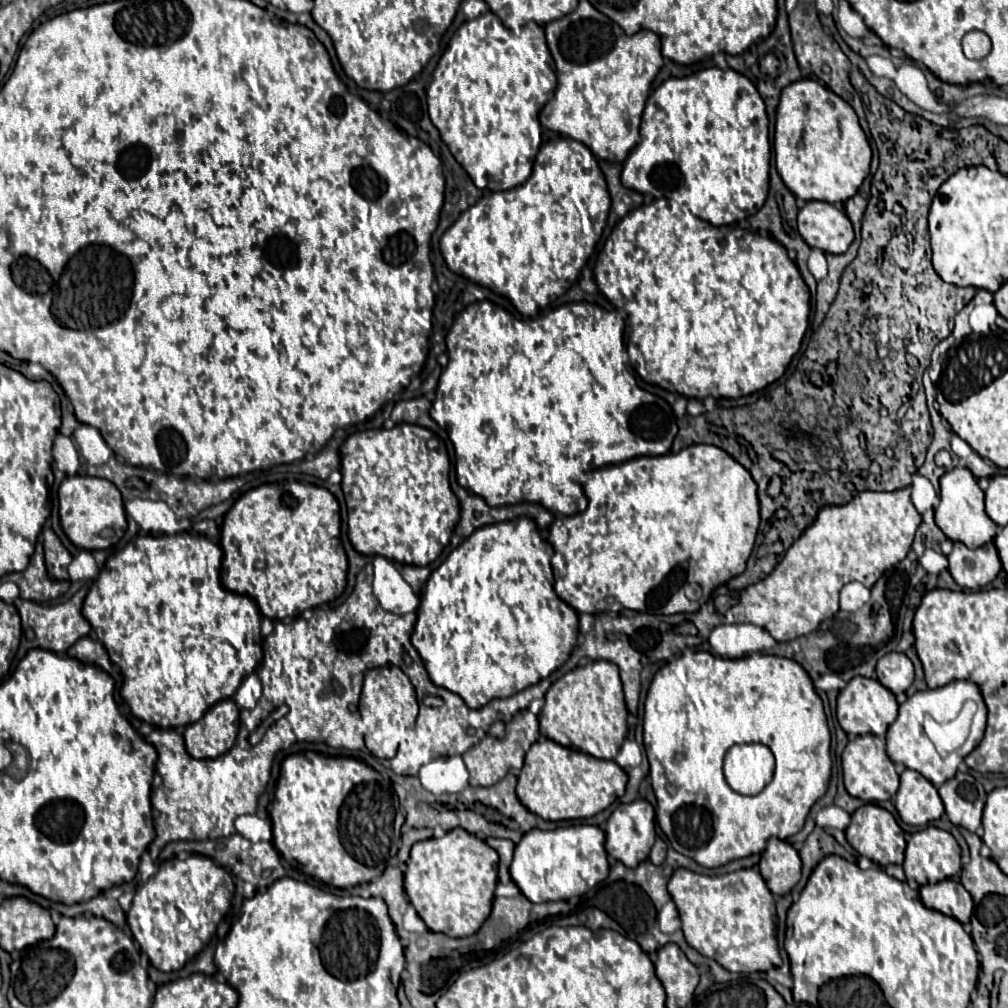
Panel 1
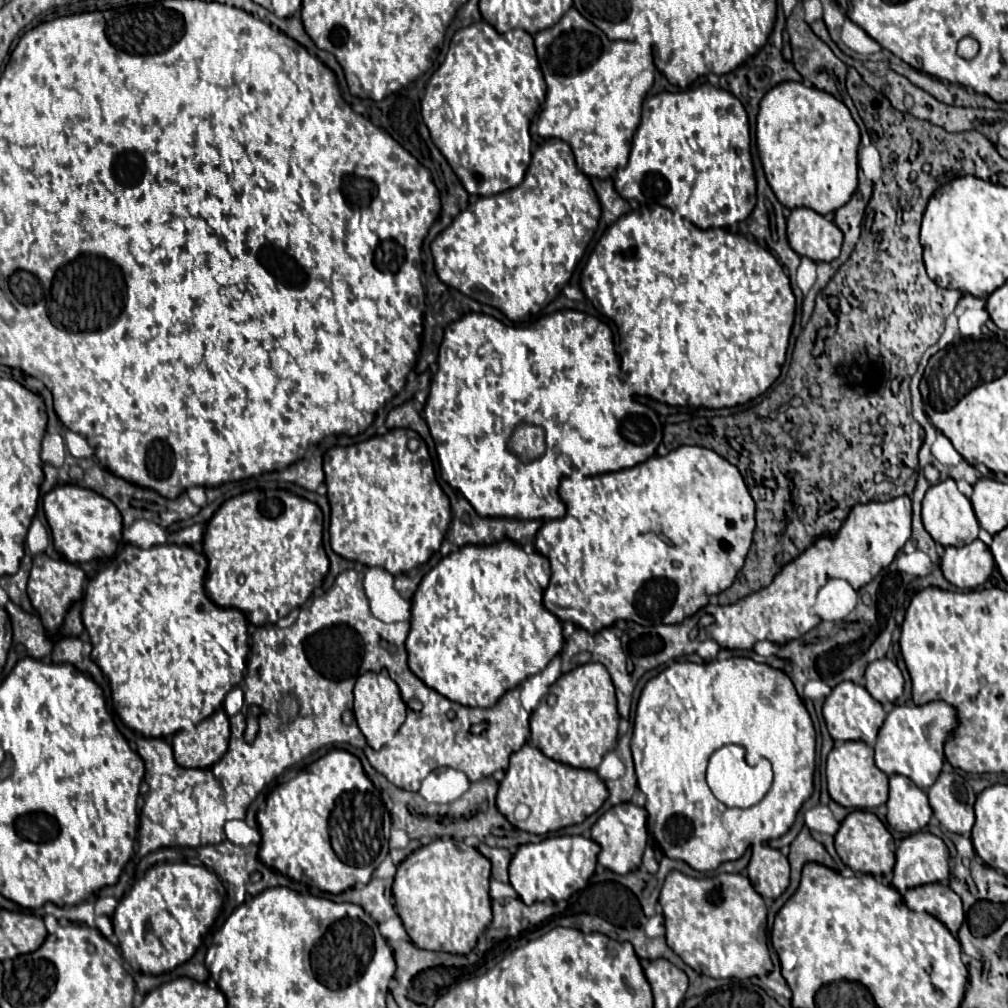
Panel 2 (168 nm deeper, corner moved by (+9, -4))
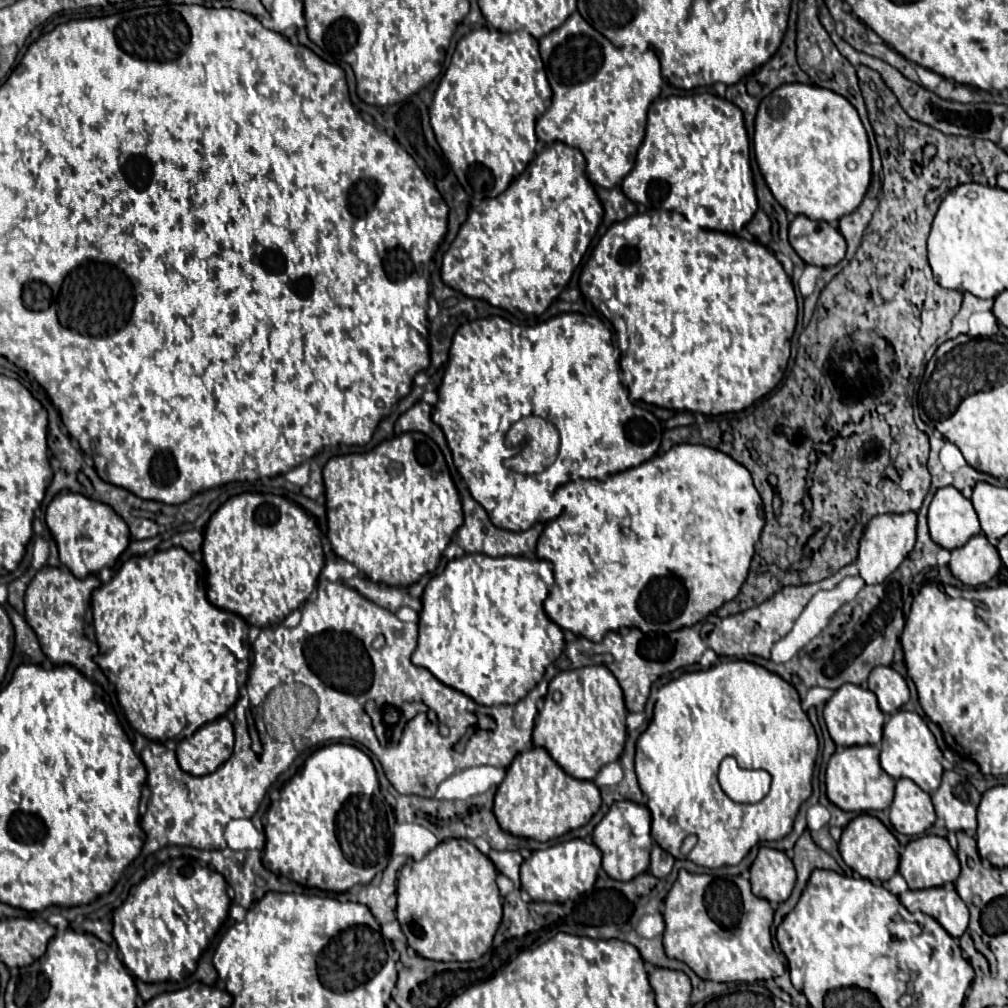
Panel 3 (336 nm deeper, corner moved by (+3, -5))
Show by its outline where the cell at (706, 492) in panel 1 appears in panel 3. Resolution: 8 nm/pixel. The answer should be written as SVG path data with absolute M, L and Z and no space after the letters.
M677 444L661 456L655 456L631 470L611 474L605 480L571 480L557 490L557 500L565 506L565 510L559 518L551 520L545 526L543 534L539 536L537 550L535 550L537 558L549 560L553 564L553 574L555 574L555 588L545 600L545 610L547 610L547 616L559 628L571 630L577 636L585 636L591 642L601 642L607 632L619 630L623 626L639 628L643 632L671 632L683 626L693 626L699 620L703 620L707 614L715 612L725 602L733 600L739 594L739 588L743 586L747 578L749 564L755 552L755 544L765 524L761 496L753 486L749 470L741 466L739 462L735 462L731 456L719 450L713 450L709 446L701 446L701 444Z

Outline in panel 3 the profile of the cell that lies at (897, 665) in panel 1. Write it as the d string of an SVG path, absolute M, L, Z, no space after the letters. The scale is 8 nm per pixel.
M877 666L869 674L869 690L877 696L879 708L885 714L897 712L909 700L905 678L891 666Z

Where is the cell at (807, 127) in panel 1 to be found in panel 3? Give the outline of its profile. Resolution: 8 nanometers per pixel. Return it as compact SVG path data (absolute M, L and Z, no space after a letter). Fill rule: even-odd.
M811 83L783 84L763 98L755 120L753 148L777 202L787 212L805 214L811 220L835 222L853 212L871 182L871 152L857 110L833 90ZM849 160L857 162L855 170L847 168Z

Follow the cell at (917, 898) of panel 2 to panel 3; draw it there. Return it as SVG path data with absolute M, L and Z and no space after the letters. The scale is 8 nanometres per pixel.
M949 886L907 890L899 896L899 900L909 912L919 910L933 916L953 938L959 938L967 930L969 910L959 894Z

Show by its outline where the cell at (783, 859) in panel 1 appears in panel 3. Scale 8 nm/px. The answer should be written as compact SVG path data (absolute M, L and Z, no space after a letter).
M759 848L751 866L753 894L767 898L771 904L781 904L791 896L795 886L795 868L785 852L773 848Z

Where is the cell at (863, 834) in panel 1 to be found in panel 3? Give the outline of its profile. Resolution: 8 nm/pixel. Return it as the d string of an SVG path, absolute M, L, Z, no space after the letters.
M871 814L855 816L843 828L843 834L841 834L841 840L839 840L839 852L845 860L845 864L851 870L855 870L857 874L861 874L863 878L867 878L875 884L889 880L897 872L899 848L901 848L901 844L897 842L897 838L887 830L887 826L879 818L875 818Z

